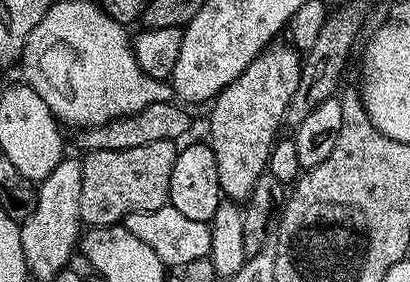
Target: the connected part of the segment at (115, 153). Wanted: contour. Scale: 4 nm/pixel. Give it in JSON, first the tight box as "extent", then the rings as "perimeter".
{"extent":[80,140,180,228],"perimeter":[[[175,140],[152,141],[152,145],[136,145],[136,149],[100,149],[85,152],[80,181],[80,217],[87,228],[112,227],[121,224],[132,213],[155,211],[167,206],[172,181],[172,165],[180,150]]]}

